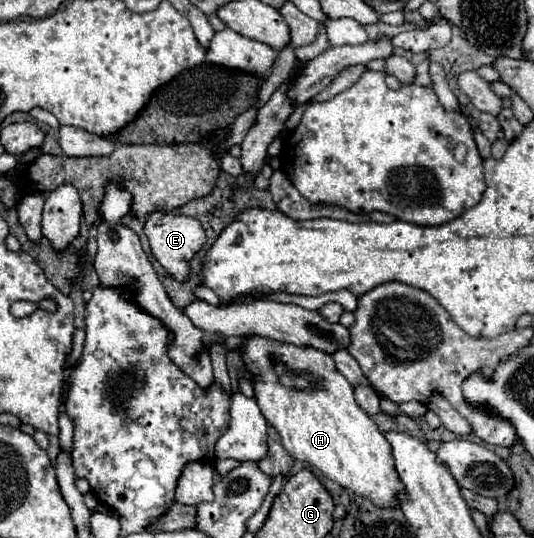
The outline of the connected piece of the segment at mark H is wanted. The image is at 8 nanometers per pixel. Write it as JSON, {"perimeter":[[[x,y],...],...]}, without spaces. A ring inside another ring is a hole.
{"perimeter":[[[246,339],[242,361],[254,377],[254,399],[266,421],[280,433],[284,449],[298,461],[318,467],[328,479],[370,499],[378,507],[396,507],[396,493],[402,491],[390,445],[378,431],[376,423],[358,407],[352,385],[336,369],[330,355],[314,351],[314,347],[290,347],[290,343],[274,343],[274,339]],[[274,359],[282,359],[290,371],[310,371],[314,387],[310,391],[290,391],[278,383]]]}

